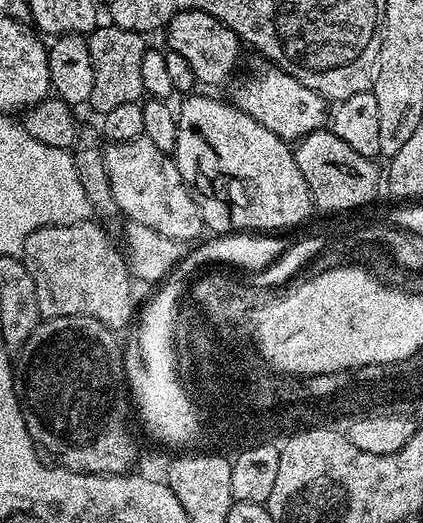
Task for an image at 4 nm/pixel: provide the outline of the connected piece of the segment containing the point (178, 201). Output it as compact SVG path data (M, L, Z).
M141 137L125 143L108 143L104 147L104 160L116 210L121 216L129 215L127 218L131 222L147 225L154 233L162 233L165 237L196 241L201 238L200 234L205 234L198 205L169 152L159 151L148 139Z

